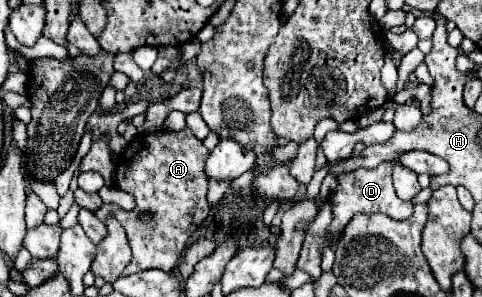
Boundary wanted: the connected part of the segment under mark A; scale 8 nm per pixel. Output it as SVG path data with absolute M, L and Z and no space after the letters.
M190 128L180 132L158 130L152 134L138 134L126 146L124 154L120 154L114 186L130 192L136 200L136 208L128 212L120 206L106 204L96 212L96 216L102 220L114 216L126 230L128 244L132 248L132 260L122 276L150 268L172 272L180 262L190 234L210 212L210 202L206 198L208 176L204 172L208 154L210 152L206 146L194 138L194 134L190 134Z

